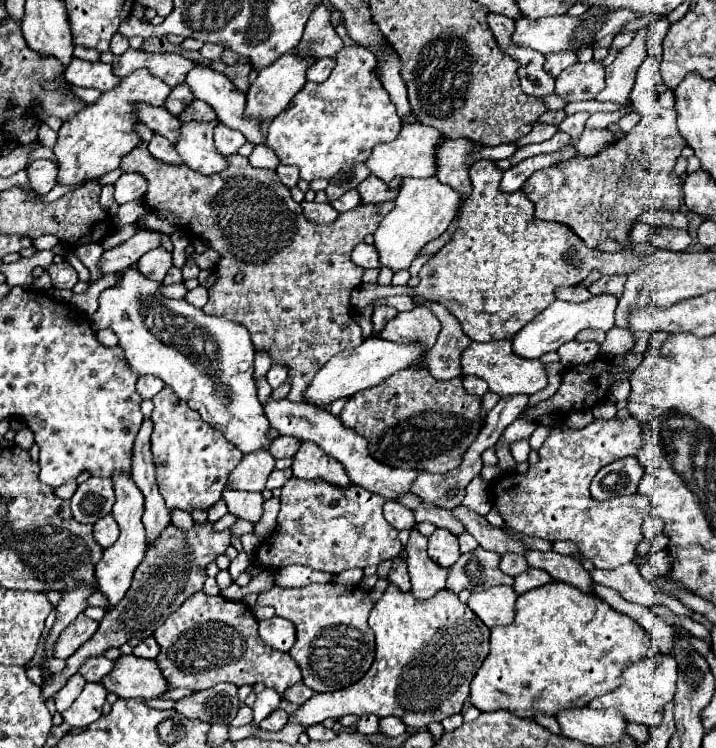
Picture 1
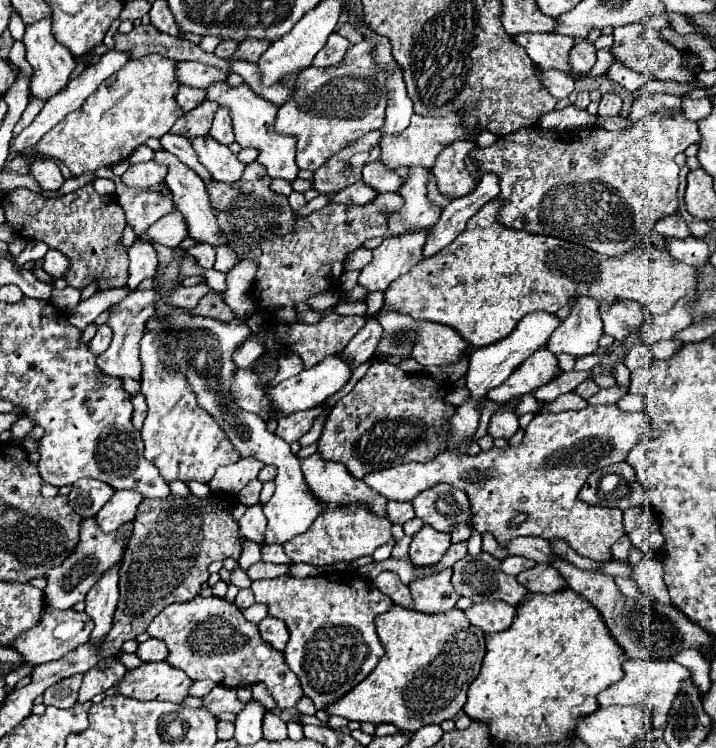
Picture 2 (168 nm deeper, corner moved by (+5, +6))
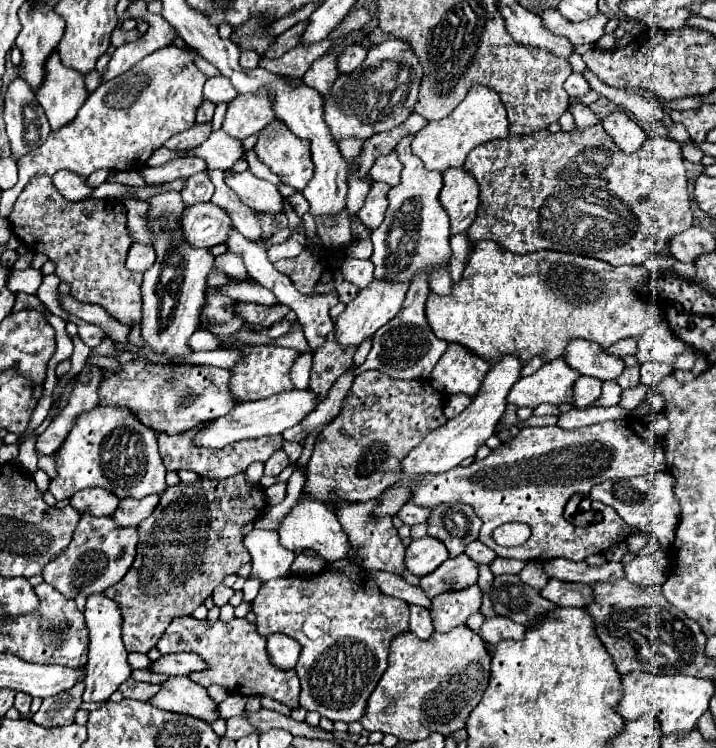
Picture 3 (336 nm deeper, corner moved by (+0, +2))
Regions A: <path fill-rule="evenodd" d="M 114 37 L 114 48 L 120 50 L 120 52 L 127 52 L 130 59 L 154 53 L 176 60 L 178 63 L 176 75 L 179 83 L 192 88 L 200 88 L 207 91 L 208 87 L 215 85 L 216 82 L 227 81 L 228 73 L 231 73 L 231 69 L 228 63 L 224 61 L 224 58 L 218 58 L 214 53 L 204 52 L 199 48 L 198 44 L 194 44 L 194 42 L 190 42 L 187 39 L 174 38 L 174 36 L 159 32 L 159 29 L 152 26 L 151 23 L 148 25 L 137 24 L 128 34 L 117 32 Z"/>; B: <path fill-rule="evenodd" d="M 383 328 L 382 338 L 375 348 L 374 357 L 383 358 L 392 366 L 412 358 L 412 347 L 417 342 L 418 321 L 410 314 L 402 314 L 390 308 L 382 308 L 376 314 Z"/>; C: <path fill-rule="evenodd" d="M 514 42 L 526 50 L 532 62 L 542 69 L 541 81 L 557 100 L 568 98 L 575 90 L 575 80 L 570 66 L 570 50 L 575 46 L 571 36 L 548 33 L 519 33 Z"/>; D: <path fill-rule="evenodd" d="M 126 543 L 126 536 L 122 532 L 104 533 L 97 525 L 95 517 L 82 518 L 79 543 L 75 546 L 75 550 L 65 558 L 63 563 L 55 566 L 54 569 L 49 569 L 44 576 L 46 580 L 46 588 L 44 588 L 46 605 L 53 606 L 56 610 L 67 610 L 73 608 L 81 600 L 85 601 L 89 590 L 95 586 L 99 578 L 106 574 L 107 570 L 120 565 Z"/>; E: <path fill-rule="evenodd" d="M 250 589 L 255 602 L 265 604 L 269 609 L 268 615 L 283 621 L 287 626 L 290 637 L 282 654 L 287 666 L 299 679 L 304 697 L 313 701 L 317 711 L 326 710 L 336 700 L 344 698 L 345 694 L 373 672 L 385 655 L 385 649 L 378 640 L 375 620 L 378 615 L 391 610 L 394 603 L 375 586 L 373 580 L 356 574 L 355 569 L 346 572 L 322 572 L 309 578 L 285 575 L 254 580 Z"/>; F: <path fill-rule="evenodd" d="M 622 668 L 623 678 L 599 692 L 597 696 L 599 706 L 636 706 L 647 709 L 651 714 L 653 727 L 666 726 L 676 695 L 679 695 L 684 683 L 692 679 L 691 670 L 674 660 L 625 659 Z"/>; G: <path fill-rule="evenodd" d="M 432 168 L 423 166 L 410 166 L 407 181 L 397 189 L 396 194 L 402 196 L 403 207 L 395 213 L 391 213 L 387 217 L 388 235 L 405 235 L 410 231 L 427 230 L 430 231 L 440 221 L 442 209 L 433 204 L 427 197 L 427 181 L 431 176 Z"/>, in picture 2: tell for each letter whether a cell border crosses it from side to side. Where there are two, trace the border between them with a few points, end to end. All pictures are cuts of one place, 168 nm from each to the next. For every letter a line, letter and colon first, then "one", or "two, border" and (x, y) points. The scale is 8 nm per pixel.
A: two, border (178, 63), (182, 60), (195, 60), (219, 67), (227, 73)
B: one
C: two, border (542, 70), (553, 68), (572, 75)
D: one
E: one
F: one
G: one

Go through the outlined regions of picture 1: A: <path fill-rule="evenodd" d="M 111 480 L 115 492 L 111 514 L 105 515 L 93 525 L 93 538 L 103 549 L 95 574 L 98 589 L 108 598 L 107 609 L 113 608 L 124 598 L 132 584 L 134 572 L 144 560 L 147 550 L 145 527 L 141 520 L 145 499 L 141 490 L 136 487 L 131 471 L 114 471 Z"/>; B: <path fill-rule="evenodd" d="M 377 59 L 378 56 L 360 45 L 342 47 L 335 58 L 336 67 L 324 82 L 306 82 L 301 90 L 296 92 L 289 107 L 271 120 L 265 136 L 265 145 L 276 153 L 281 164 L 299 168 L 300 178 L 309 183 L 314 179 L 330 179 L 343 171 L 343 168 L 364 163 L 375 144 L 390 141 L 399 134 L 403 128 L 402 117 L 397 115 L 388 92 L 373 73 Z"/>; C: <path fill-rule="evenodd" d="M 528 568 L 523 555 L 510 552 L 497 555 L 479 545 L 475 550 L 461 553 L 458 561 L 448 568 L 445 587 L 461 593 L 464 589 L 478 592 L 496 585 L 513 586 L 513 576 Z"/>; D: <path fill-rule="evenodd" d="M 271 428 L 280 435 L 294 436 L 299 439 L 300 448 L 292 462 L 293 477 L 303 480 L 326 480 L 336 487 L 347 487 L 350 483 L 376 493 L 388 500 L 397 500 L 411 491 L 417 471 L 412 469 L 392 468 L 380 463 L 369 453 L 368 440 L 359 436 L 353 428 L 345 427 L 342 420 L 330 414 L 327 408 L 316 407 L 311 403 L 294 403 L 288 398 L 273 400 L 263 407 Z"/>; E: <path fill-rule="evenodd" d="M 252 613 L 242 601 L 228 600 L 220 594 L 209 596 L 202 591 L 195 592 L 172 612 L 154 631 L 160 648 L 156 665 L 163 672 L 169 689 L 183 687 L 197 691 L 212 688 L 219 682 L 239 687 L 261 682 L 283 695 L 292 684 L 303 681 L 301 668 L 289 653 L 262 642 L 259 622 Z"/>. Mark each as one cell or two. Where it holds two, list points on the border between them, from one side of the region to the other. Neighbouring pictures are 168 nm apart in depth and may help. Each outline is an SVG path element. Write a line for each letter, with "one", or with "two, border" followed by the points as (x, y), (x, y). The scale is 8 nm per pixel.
A: two, border (111, 512), (118, 526), (118, 536), (107, 548), (103, 549)
B: one
C: two, border (501, 555), (498, 566), (504, 573), (512, 577)
D: two, border (300, 441), (302, 439), (309, 439), (317, 443), (331, 457), (337, 459), (351, 482)
E: one

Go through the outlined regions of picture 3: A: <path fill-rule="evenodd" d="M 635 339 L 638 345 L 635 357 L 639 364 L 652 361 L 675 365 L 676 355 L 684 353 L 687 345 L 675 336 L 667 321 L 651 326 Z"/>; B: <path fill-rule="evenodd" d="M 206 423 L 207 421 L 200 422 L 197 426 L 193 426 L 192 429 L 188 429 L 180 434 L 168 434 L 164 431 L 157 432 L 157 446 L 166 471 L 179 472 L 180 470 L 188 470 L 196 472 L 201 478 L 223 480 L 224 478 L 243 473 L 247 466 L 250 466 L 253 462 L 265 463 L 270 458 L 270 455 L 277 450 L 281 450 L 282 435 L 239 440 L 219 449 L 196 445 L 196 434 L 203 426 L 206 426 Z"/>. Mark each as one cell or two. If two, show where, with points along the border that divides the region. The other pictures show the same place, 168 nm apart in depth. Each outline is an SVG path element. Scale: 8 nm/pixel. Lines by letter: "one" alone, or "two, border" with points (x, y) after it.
A: one
B: one

